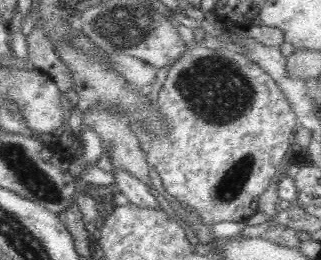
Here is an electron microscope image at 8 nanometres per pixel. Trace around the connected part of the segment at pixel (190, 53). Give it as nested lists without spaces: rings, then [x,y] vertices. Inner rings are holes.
[[[176,25],[179,36],[186,44],[186,51],[171,66],[169,73],[160,91],[158,92],[159,111],[167,117],[171,123],[171,134],[169,136],[151,137],[151,148],[146,153],[147,162],[153,166],[163,181],[163,188],[183,206],[191,206],[206,224],[219,224],[219,222],[241,222],[247,224],[249,218],[258,212],[259,198],[268,190],[268,187],[276,180],[277,171],[289,148],[293,130],[296,129],[296,116],[288,103],[279,85],[265,72],[257,63],[250,61],[243,53],[237,53],[232,48],[206,47],[199,43],[199,35],[193,28],[183,25]]]

